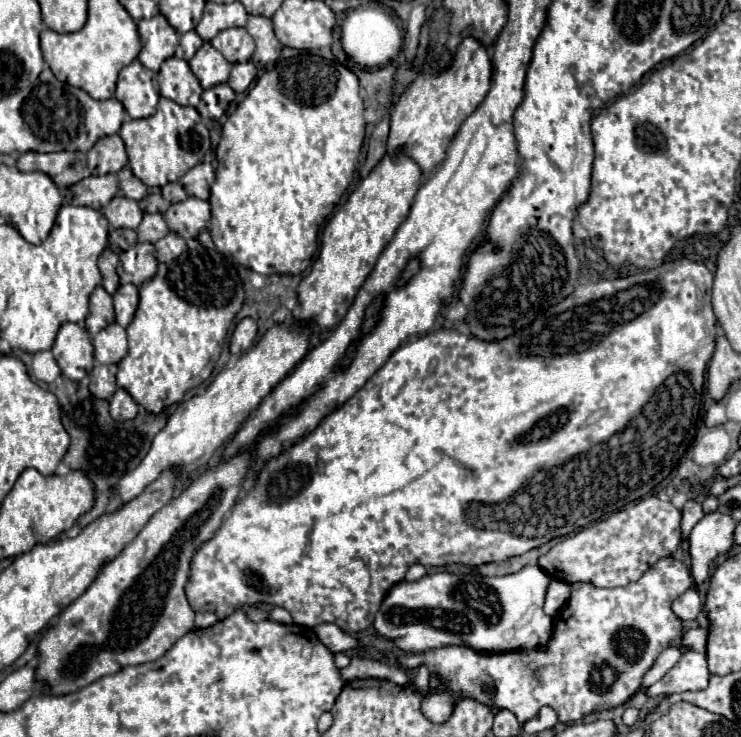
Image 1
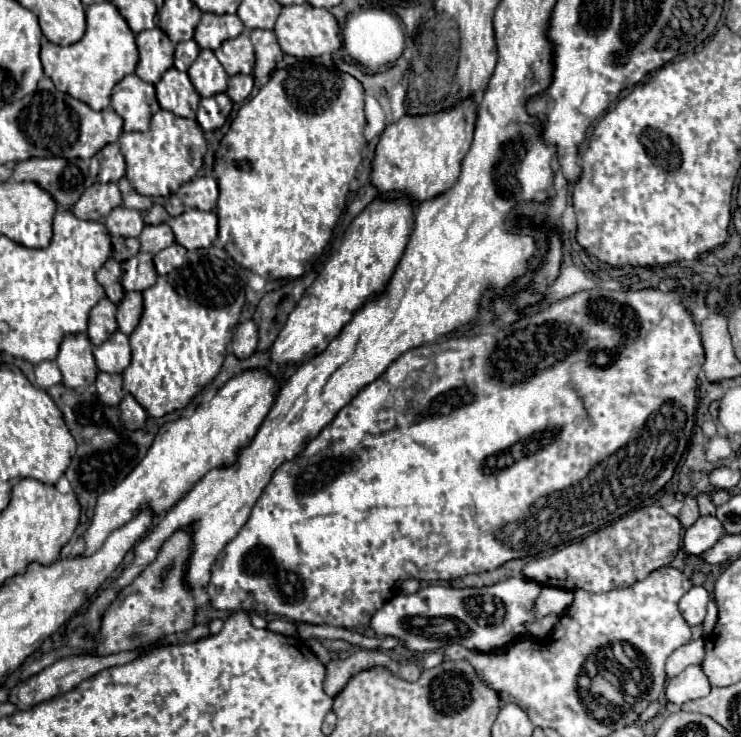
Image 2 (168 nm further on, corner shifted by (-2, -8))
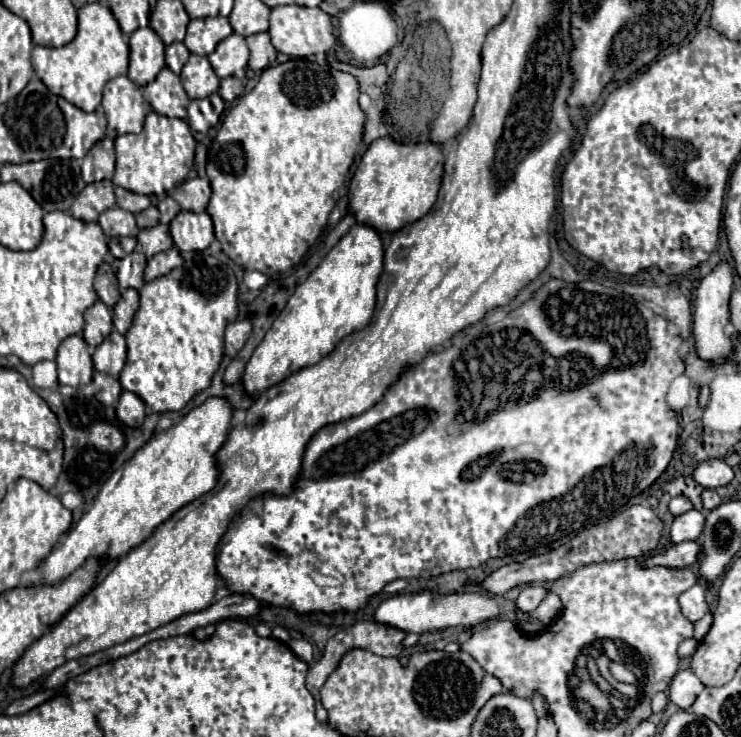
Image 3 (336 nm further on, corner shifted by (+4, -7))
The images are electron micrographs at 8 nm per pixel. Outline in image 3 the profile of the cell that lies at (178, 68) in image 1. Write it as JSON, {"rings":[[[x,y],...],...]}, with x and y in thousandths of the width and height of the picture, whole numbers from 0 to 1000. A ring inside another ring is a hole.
{"rings":[[[221,91],[213,104],[194,118],[194,134],[205,148],[224,159],[251,161],[251,145],[256,140],[240,102]]]}

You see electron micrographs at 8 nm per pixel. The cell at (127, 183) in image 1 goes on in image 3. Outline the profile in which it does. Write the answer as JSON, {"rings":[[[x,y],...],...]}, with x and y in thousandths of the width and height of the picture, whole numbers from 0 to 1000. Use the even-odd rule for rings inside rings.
{"rings":[[[157,254],[154,262],[157,262],[157,275],[159,275],[159,281],[165,281],[165,284],[170,284],[170,286],[178,286],[178,289],[189,289],[189,286],[194,286],[197,281],[205,278],[202,267],[178,262],[178,259],[165,256],[165,254]]]}

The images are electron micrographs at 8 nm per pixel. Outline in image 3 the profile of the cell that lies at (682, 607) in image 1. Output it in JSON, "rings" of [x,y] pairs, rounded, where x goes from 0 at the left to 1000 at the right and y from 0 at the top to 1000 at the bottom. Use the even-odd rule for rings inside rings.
{"rings":[[[939,791],[928,802],[923,802],[918,807],[918,824],[920,824],[920,832],[928,843],[939,845],[942,840],[947,840],[958,829],[958,824],[950,813],[950,796],[945,791]]]}

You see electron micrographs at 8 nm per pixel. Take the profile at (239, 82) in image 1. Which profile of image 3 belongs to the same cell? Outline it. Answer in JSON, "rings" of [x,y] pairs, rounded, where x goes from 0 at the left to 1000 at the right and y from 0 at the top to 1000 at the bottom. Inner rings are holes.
{"rings":[[[318,104],[300,107],[294,126],[297,126],[297,132],[300,132],[305,140],[313,140],[313,137],[318,137],[318,134],[329,126],[329,113],[327,113],[324,107],[318,107]]]}

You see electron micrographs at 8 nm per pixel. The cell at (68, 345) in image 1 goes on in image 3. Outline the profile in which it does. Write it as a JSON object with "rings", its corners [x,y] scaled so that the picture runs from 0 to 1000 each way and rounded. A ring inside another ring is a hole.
{"rings":[[[97,455],[81,465],[76,495],[78,495],[81,522],[111,528],[124,517],[124,509],[127,509],[124,484],[121,484],[119,468],[108,455]]]}

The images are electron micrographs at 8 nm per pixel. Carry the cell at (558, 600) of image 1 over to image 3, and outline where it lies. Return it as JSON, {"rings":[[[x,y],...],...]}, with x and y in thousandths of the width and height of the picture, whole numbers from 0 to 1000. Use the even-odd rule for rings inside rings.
{"rings":[[[710,794],[710,796],[702,802],[699,813],[696,813],[699,829],[704,829],[704,832],[721,829],[721,826],[729,821],[729,815],[737,810],[737,805],[740,805],[740,802],[737,802],[731,794]]]}

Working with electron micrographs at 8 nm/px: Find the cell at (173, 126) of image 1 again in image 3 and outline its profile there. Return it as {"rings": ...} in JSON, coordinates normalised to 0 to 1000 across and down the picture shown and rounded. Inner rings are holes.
{"rings":[[[208,151],[200,153],[194,175],[189,183],[162,183],[157,186],[157,235],[151,240],[154,251],[189,265],[216,265],[229,259],[235,251],[246,248],[259,229],[265,191],[248,161],[229,161]]]}

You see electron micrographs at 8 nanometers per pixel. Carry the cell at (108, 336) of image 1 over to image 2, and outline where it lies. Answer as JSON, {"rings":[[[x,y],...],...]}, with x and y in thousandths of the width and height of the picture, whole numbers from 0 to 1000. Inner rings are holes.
{"rings":[[[157,448],[154,456],[148,456],[148,461],[143,461],[140,467],[127,472],[127,486],[138,505],[146,505],[146,507],[167,505],[170,497],[175,494],[173,456],[165,453],[162,448]]]}

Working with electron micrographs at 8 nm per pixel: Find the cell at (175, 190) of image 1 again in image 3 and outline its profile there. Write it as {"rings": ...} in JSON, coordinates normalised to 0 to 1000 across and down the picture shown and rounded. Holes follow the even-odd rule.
{"rings":[[[224,267],[224,270],[219,270],[213,275],[213,286],[216,286],[216,303],[227,305],[238,294],[238,289],[243,286],[243,281],[240,281],[240,275],[232,267]]]}

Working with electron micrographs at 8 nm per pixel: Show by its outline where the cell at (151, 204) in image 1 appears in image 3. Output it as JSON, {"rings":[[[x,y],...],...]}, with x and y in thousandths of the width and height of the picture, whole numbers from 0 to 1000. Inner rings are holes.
{"rings":[[[205,278],[205,281],[200,281],[200,284],[194,284],[192,289],[186,289],[184,292],[184,305],[186,305],[186,311],[194,311],[194,308],[208,308],[208,305],[213,305],[213,284]]]}

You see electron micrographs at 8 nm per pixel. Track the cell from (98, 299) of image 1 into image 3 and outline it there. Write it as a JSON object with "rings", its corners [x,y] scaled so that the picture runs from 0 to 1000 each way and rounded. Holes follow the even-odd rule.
{"rings":[[[130,408],[116,425],[113,425],[113,436],[116,436],[116,444],[113,444],[113,463],[121,468],[121,471],[132,471],[154,446],[151,441],[151,425],[148,419]]]}

